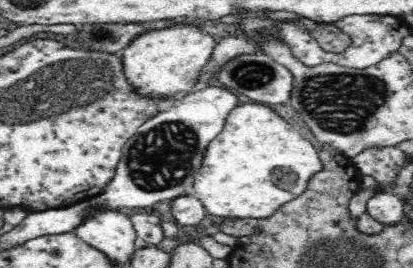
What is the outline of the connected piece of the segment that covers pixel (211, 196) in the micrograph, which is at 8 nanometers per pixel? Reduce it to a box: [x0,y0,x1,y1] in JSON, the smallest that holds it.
[194,103,324,219]

